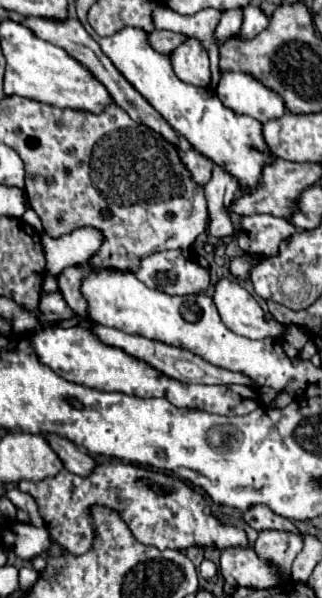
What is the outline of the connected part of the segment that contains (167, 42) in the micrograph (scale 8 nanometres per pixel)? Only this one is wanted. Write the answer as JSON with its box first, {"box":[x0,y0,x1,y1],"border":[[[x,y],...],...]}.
{"box":[147,31,187,55],"border":[[[151,31],[147,35],[147,41],[151,43],[151,47],[155,47],[155,51],[159,51],[163,55],[171,55],[175,51],[175,47],[179,47],[183,41],[187,41],[187,37],[181,33],[173,33],[173,31]]]}

